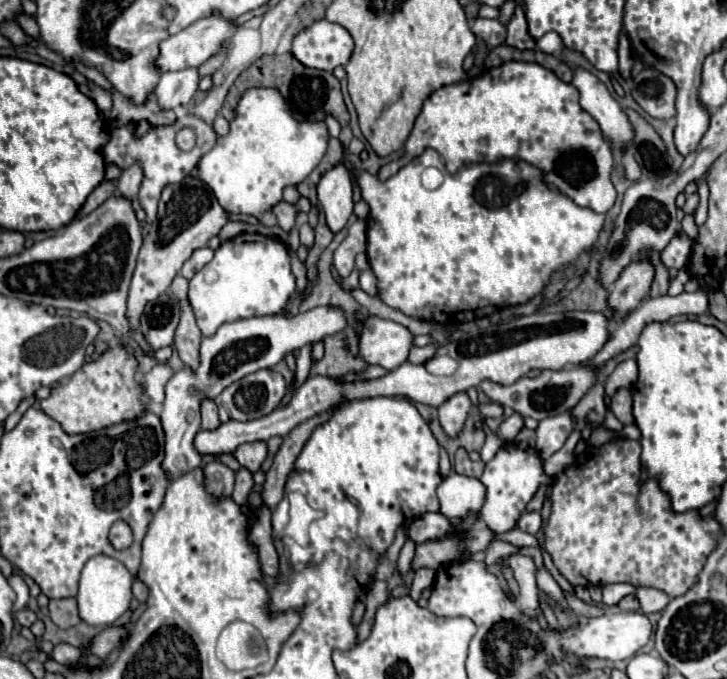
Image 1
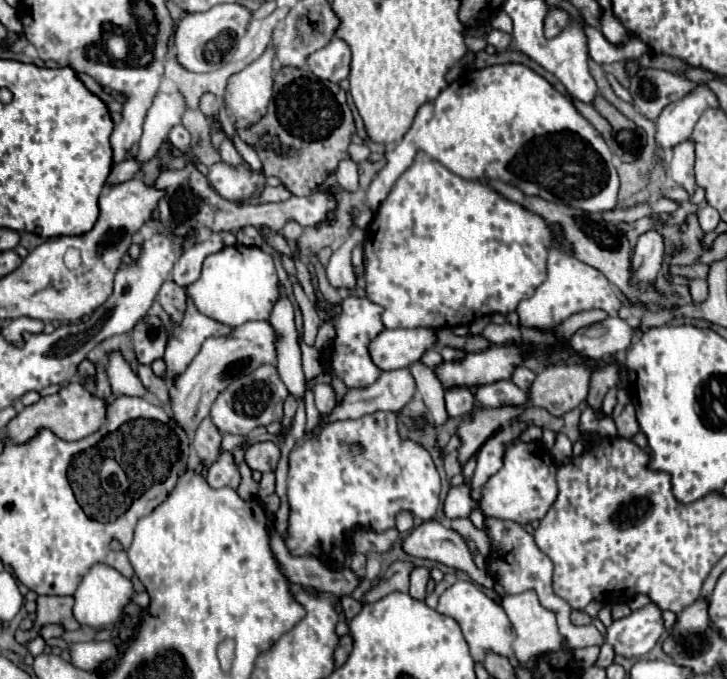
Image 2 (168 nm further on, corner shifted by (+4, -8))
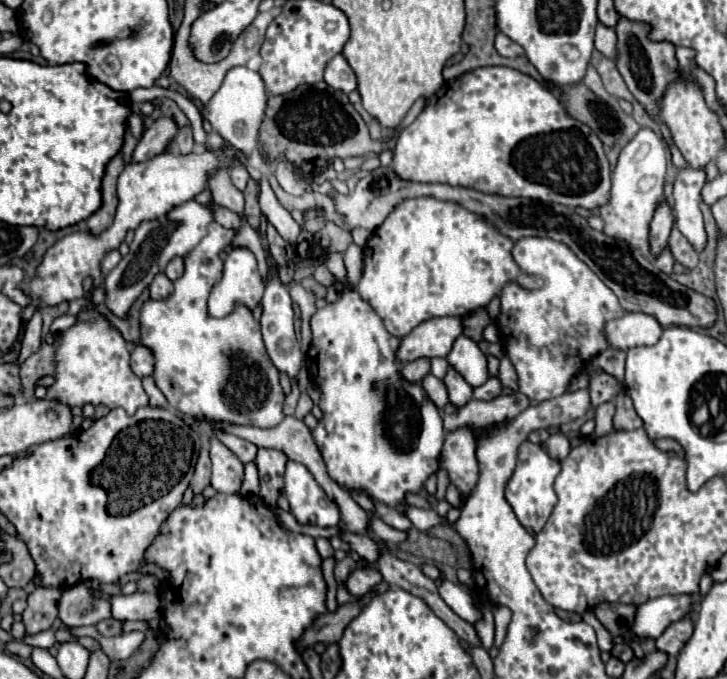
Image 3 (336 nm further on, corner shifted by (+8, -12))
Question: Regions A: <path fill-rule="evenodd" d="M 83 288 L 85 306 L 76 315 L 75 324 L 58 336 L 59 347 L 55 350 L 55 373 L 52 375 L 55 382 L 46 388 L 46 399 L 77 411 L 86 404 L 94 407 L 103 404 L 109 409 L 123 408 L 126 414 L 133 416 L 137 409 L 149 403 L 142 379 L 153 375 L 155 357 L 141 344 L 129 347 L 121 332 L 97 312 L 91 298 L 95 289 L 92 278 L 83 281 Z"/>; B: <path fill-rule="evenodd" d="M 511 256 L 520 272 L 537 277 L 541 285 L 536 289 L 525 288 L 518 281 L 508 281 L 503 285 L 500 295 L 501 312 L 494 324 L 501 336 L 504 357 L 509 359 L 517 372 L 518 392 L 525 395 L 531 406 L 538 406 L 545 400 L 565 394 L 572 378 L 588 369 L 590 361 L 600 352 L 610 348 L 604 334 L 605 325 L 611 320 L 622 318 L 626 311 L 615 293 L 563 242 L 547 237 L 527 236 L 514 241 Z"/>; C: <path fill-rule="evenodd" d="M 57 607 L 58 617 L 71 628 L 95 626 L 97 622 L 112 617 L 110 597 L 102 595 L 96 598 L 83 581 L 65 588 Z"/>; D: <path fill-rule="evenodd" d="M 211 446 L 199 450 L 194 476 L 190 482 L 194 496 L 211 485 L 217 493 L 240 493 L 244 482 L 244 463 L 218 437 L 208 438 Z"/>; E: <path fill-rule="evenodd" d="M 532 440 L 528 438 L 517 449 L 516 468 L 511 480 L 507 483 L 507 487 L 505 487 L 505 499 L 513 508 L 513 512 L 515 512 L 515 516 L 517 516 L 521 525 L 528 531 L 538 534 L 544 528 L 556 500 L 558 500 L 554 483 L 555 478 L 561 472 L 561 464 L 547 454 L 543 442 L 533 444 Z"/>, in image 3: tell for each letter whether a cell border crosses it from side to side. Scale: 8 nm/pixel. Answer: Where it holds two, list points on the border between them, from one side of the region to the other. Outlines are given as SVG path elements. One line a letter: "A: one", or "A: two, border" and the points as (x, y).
A: two, border (131, 348), (129, 351), (129, 364), (131, 369), (141, 379)
B: one
C: one
D: two, border (207, 447), (211, 463), (210, 484)
E: one

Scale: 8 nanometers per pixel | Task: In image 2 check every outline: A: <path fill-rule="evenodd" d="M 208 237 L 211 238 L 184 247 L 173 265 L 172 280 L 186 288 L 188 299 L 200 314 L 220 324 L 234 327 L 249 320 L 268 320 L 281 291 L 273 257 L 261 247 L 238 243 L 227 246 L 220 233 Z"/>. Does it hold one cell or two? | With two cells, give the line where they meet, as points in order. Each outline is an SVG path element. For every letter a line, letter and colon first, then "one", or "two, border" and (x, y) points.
A: two, border (226, 245), (219, 251), (209, 255), (202, 262), (200, 275), (195, 281), (185, 287)

